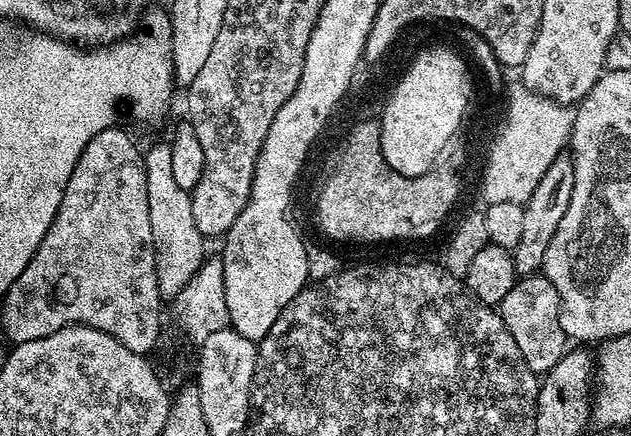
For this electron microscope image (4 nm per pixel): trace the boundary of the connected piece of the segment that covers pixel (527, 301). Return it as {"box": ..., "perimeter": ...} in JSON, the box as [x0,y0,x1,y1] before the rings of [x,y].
{"box":[499,273,567,373],"perimeter":[[[543,273],[518,278],[511,293],[507,293],[507,297],[503,297],[499,304],[501,320],[507,325],[511,337],[515,337],[515,345],[519,345],[523,361],[527,361],[534,373],[549,372],[565,355],[567,336],[559,321],[560,312],[559,293],[555,293],[555,285],[551,285],[551,281]]]}

